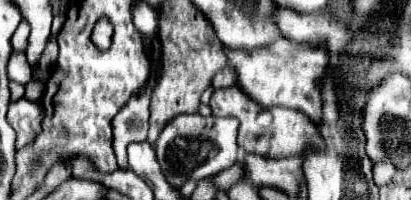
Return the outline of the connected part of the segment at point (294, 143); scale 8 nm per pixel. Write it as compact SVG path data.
M238 85L226 87L226 89L216 89L210 107L214 115L230 115L240 121L240 135L238 135L238 145L246 153L258 153L264 157L290 157L294 153L302 155L304 151L312 149L322 149L324 139L320 135L320 129L310 117L296 109L286 109L286 107L260 107L252 97L246 97Z

